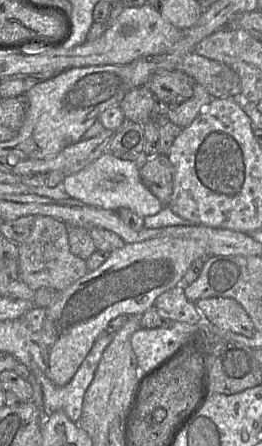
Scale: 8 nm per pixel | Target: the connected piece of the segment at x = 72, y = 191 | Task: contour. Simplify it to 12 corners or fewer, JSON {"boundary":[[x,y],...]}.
{"boundary":[[102,154],[63,180],[70,198],[141,217],[164,207],[139,161]]}

